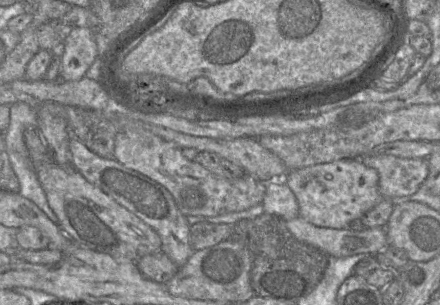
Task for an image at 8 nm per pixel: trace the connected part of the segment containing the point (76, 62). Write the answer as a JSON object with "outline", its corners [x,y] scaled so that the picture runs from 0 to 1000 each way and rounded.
{"outline":[[[166,85],[139,148],[136,249],[148,266],[177,266],[223,180],[214,102],[198,89]]]}

